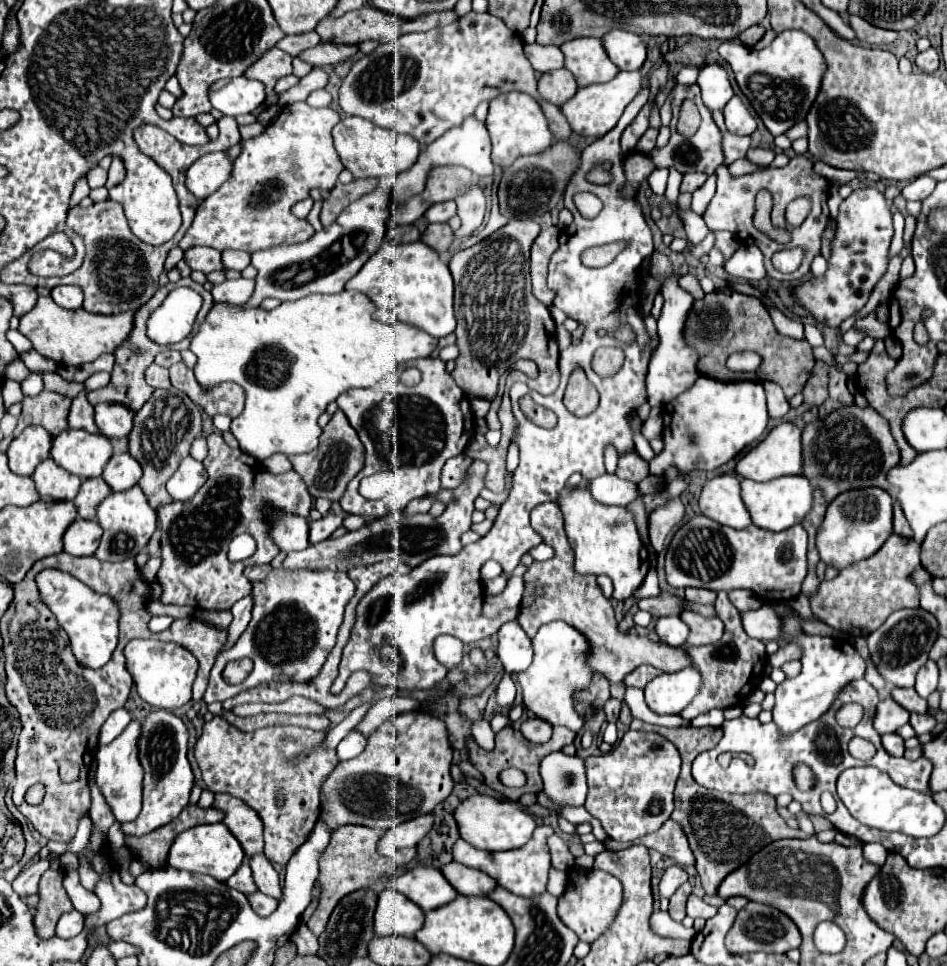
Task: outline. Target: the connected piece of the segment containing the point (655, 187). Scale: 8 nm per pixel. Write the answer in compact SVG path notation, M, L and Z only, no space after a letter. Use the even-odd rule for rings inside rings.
M666 168L656 169L648 176L648 182L650 182L650 188L654 194L662 196L664 190L666 190L666 180L668 180L669 170Z

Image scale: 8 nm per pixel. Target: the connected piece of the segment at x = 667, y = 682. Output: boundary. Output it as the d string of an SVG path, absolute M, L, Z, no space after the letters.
M692 668L660 674L644 688L646 704L658 714L680 714L698 694L700 680L700 672Z

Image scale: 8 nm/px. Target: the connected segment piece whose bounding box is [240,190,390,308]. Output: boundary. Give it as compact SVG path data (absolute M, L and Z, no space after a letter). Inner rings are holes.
M374 190L352 202L342 210L334 224L314 232L312 238L300 244L272 246L270 250L258 250L252 254L252 266L258 270L254 282L254 294L240 308L260 306L264 298L278 300L298 300L308 294L338 294L344 284L364 266L364 262L378 250L384 242L386 220L390 216L390 194Z

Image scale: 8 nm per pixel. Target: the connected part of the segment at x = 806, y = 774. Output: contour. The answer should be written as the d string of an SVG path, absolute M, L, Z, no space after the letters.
M800 764L800 766L794 768L794 780L796 780L798 790L802 790L802 792L808 792L808 790L812 790L816 786L814 772L806 764Z

